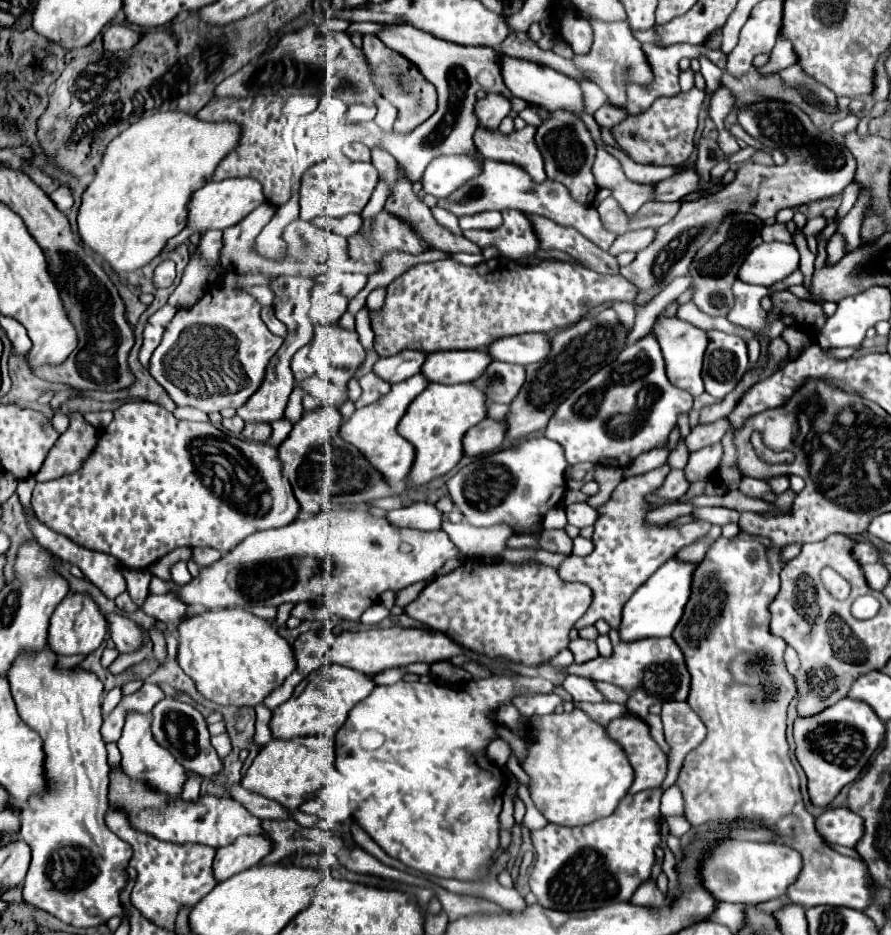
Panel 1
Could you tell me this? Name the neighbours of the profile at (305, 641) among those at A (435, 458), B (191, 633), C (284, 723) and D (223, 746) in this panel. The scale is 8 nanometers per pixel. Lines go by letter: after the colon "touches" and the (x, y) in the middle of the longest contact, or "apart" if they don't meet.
A: apart
B: touches (295, 659)
C: touches (355, 670)
D: apart

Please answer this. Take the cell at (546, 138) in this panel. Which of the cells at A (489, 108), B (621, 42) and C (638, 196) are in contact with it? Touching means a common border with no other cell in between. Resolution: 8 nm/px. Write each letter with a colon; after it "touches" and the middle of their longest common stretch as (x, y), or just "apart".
A: apart
B: apart
C: touches (591, 169)

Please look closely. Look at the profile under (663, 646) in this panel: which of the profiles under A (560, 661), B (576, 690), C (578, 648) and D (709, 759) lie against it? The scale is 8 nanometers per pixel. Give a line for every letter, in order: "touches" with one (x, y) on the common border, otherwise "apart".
A: touches (567, 666)
B: touches (580, 676)
C: touches (585, 661)
D: touches (685, 665)

